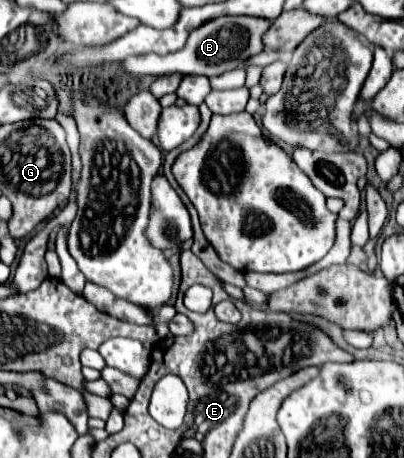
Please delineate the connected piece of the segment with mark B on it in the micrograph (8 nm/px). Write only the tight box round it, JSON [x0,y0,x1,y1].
[122,17,272,75]

